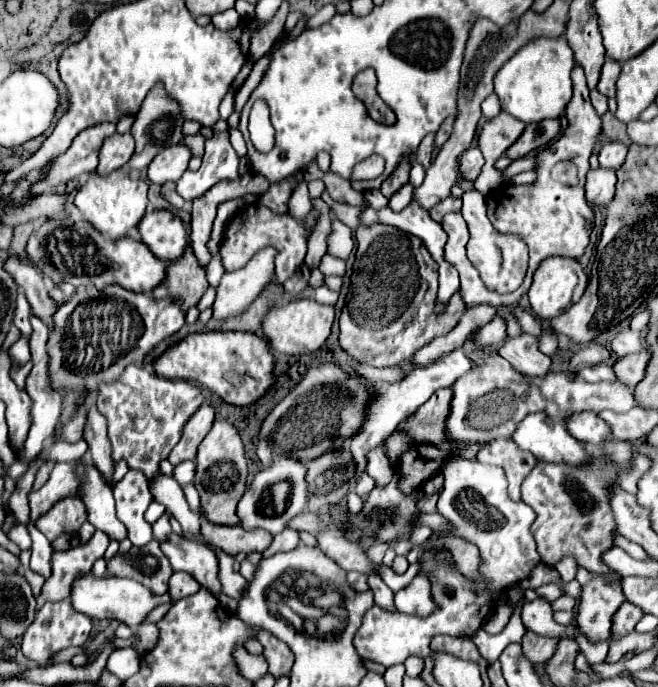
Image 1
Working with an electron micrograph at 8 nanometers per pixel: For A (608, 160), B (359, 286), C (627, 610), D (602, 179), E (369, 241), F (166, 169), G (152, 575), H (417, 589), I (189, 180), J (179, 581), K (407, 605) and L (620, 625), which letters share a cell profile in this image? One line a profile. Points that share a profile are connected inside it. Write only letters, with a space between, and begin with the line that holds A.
A
B E
C L
D
F
G
H K
I
J

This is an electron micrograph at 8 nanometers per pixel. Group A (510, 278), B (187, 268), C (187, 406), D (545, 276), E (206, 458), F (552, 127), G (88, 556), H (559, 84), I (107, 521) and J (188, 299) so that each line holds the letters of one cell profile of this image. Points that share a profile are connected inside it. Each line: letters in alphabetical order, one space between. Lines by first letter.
A
B J
C
D
E
F
G
H
I

